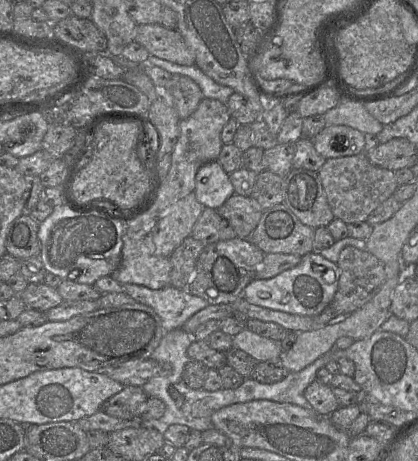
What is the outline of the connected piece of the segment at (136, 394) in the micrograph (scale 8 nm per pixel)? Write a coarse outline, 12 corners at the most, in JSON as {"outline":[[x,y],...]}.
{"outline":[[125,386],[101,410],[123,420],[138,417],[147,394]]}

